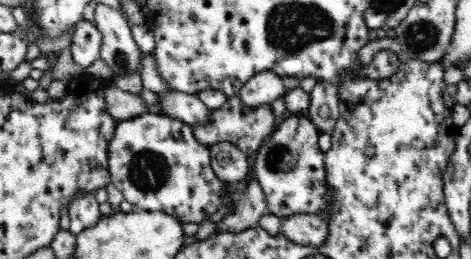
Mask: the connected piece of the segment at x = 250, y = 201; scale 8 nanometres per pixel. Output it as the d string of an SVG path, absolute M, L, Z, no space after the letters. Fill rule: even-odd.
M255 177L248 180L241 195L242 198L235 209L221 221L215 223L215 233L232 232L233 234L243 232L248 228L257 226L265 215L271 214L264 189Z

